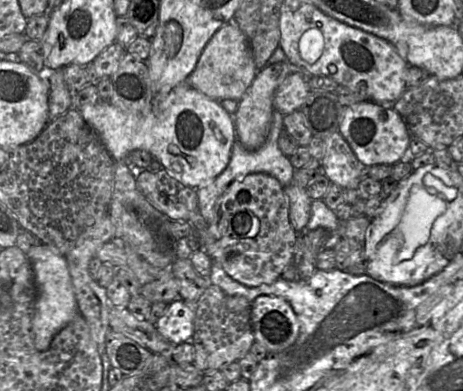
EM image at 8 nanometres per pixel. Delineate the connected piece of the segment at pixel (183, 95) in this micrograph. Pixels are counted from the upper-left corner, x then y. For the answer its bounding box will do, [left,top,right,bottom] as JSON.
[78,82,237,188]

